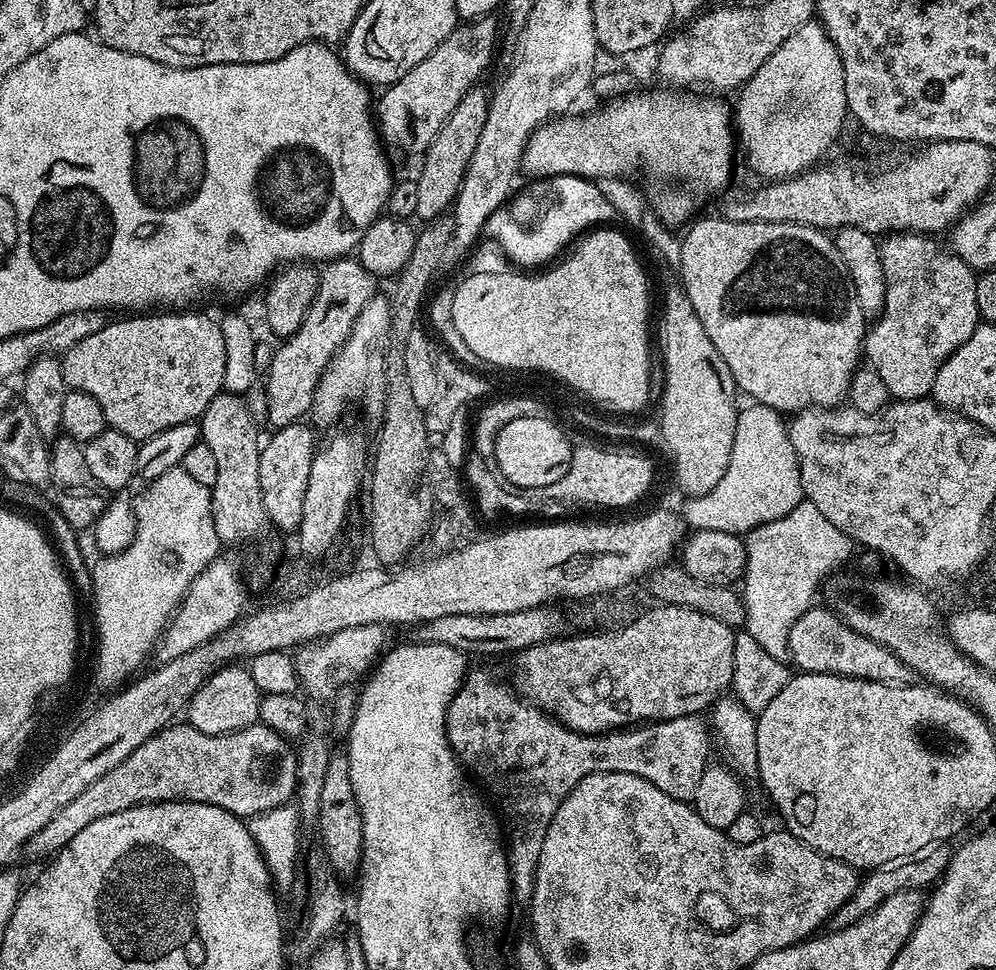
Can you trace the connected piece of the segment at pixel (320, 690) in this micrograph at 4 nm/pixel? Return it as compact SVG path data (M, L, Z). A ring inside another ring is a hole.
M367 624L343 628L333 636L325 636L323 640L313 640L299 645L295 649L294 659L303 691L308 691L320 700L331 701L341 687L340 680L352 680L360 675L363 677L379 661L386 648L384 632L385 625Z

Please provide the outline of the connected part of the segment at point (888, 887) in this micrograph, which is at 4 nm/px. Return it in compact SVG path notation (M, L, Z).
M941 842L930 846L922 846L922 850L898 858L892 864L882 862L882 866L871 869L865 875L868 876L865 880L863 877L863 880L856 887L856 893L832 915L831 927L833 929L845 928L854 922L858 922L862 917L869 916L877 906L886 902L886 898L890 898L890 894L920 892L924 890L924 887L927 889L929 886L935 885L943 877L944 871L948 869L948 863L952 861L953 851L954 848L951 843Z

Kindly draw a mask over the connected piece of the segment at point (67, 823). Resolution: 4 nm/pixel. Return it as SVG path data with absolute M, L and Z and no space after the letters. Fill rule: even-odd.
M173 722L161 732L156 732L126 762L118 762L110 774L102 774L98 782L86 786L74 802L66 802L38 834L28 839L26 852L32 856L51 858L61 852L68 843L90 822L98 822L98 818L106 818L110 814L118 814L127 808L139 804L161 804L164 800L189 800L202 802L210 806L225 808L230 814L241 818L259 816L262 812L269 812L275 808L283 808L296 795L296 775L298 774L298 752L295 747L281 733L275 732L259 722L246 726L241 732L229 732L227 736L211 736L202 734L202 730L193 728L187 722Z

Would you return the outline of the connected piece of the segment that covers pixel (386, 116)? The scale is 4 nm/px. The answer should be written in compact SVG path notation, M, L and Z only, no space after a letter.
M491 15L478 20L457 23L455 30L442 41L414 70L398 82L383 89L384 97L378 100L374 112L378 117L378 136L389 149L401 148L404 152L422 154L430 146L438 130L454 114L454 106L470 89L477 87L480 75L492 64L496 52L496 24Z

